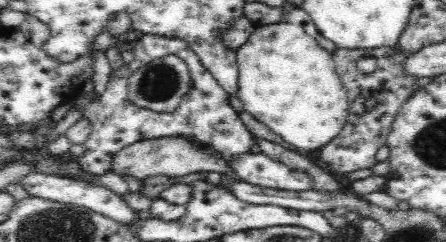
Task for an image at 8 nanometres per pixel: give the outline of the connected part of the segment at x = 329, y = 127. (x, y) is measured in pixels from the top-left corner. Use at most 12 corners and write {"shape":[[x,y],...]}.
{"shape":[[301,26],[236,52],[245,111],[301,151],[340,133],[347,90]]}

